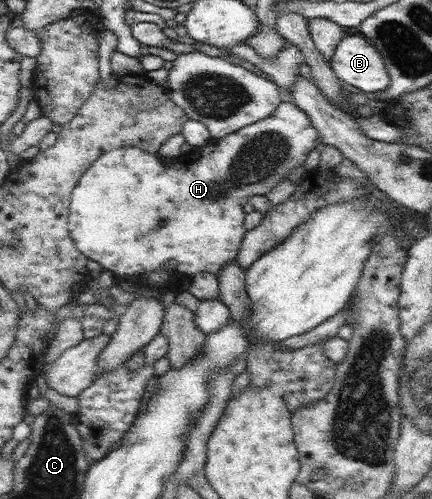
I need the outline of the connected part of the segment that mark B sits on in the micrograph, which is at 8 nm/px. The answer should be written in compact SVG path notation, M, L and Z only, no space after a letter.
M346 35L332 55L331 67L339 79L366 93L382 91L390 85L382 56L362 35Z

